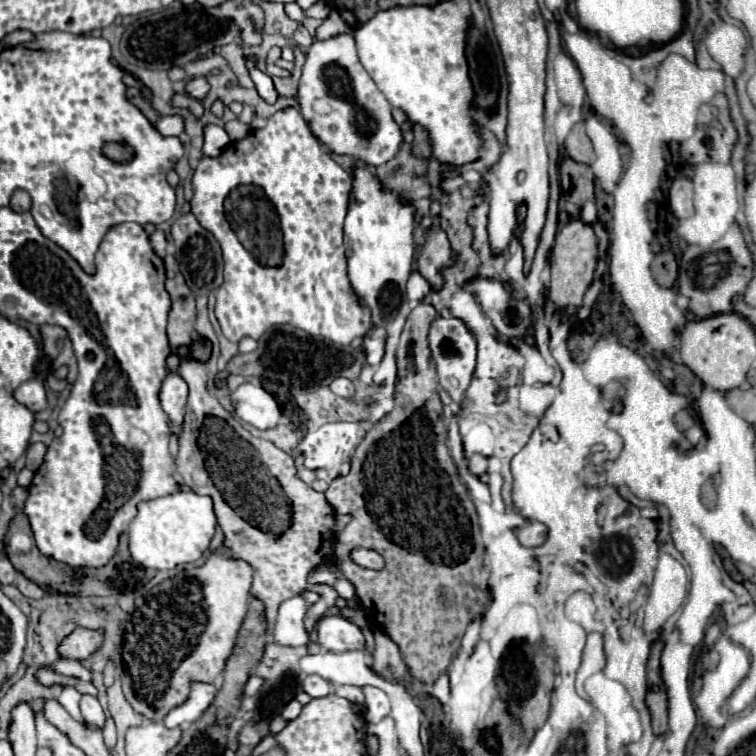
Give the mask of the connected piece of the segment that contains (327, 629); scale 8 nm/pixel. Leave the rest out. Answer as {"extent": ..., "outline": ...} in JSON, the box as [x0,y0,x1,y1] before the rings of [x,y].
{"extent":[318,616,364,652],"outline":[[[324,616],[318,622],[318,644],[332,652],[364,650],[364,634],[342,616]]]}

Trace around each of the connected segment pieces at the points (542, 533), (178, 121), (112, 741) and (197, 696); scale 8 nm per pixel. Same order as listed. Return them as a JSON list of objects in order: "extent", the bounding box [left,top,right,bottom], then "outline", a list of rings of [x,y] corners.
[{"extent":[516,522,546,546],"outline":[[[530,522],[516,530],[516,538],[522,546],[540,546],[546,540],[546,526],[540,522]]]},{"extent":[156,114,184,136],"outline":[[[180,114],[174,116],[160,116],[156,128],[162,136],[180,136],[184,132],[184,118]]]},{"extent":[102,718,116,750],"outline":[[[106,718],[106,724],[104,724],[102,732],[104,732],[104,742],[106,742],[106,746],[108,746],[110,750],[114,750],[114,746],[116,746],[116,726],[114,726],[114,720],[112,720],[112,718]]]},{"extent":[162,682,218,728],"outline":[[[204,682],[190,684],[190,696],[186,698],[186,702],[180,704],[178,708],[172,708],[162,718],[162,724],[166,728],[176,728],[176,726],[190,724],[190,722],[198,720],[206,712],[206,708],[212,704],[216,692],[218,690],[212,684],[204,684]]]}]

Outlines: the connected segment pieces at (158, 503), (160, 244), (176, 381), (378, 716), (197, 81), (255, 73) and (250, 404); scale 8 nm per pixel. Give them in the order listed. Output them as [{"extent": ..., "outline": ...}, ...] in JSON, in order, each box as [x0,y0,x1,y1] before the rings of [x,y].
[{"extent":[128,490,216,570],"outline":[[[192,490],[174,492],[154,500],[138,502],[138,514],[128,526],[128,550],[134,562],[144,568],[170,570],[182,562],[198,560],[208,548],[216,528],[212,500]]]},{"extent":[149,230,166,258],"outline":[[[156,230],[156,232],[152,232],[149,236],[150,244],[152,244],[152,248],[154,248],[154,252],[160,256],[160,258],[164,258],[164,250],[166,250],[166,238],[164,238],[164,232],[162,230]]]},{"extent":[160,354,188,426],"outline":[[[170,354],[170,358],[168,358],[168,368],[170,368],[170,376],[166,376],[166,380],[162,382],[160,402],[162,402],[164,412],[170,416],[172,424],[180,426],[182,424],[182,416],[184,416],[186,398],[188,398],[188,386],[176,372],[178,358],[174,354]]]},{"extent":[362,686,390,724],"outline":[[[366,686],[362,688],[364,690],[364,696],[366,696],[366,720],[370,724],[378,724],[384,716],[390,714],[390,702],[388,702],[388,696],[380,690],[380,688],[374,688],[374,686]]]},{"extent":[186,78,208,100],"outline":[[[194,78],[194,80],[190,80],[188,82],[188,86],[186,86],[186,90],[188,90],[188,94],[192,96],[192,98],[196,98],[196,100],[200,100],[200,98],[204,98],[204,94],[208,92],[208,82],[204,80],[204,78]]]},{"extent":[248,58,278,104],"outline":[[[252,58],[248,60],[248,68],[250,68],[250,76],[252,76],[254,84],[256,84],[258,94],[260,94],[266,102],[270,102],[270,104],[272,104],[272,102],[278,98],[278,94],[276,94],[276,90],[274,90],[274,84],[272,84],[272,78],[270,78],[268,74],[264,74],[264,72],[256,70],[256,68],[254,68],[254,60],[252,60]]]},{"extent":[230,382,282,430],"outline":[[[250,382],[240,384],[230,394],[230,398],[234,404],[236,416],[260,430],[276,426],[282,416],[278,402],[262,386],[256,386]]]}]

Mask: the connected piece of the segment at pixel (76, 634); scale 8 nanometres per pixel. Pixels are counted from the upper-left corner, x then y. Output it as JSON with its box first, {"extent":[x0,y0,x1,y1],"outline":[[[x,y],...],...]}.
{"extent":[60,628,102,660],"outline":[[[76,628],[60,644],[60,654],[72,660],[84,660],[100,646],[100,642],[102,642],[102,632],[90,632],[84,628]]]}

